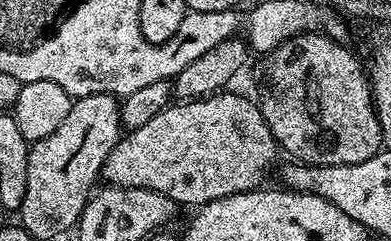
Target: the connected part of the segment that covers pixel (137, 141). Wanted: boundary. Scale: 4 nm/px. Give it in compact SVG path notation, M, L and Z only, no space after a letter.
M221 90L213 95L205 96L202 100L173 102L162 110L162 114L157 114L151 122L146 122L144 125L138 126L138 130L124 132L119 142L114 146L114 150L110 150L110 154L106 158L102 173L103 179L107 181L109 185L118 188L145 188L146 190L154 190L158 194L170 198L177 206L184 206L184 204L199 206L214 202L218 198L226 198L230 194L257 191L257 189L267 181L264 179L267 178L268 171L271 170L272 163L276 160L278 145L274 138L274 134L270 134L270 126L266 126L266 118L262 118L259 103L257 103L255 99L247 100L246 97L239 96L238 93L232 91L233 90Z

